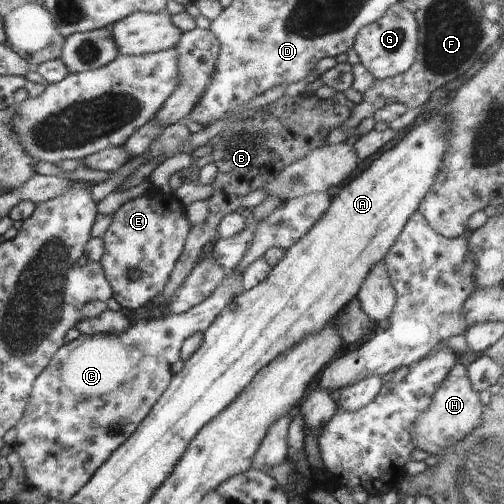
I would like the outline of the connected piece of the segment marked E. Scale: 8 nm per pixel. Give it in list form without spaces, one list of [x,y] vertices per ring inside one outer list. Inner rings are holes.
[[[151,189],[146,195],[136,196],[126,201],[112,216],[112,222],[102,238],[104,252],[100,263],[106,280],[112,287],[114,300],[128,310],[136,310],[163,292],[172,269],[182,254],[192,224],[186,216],[186,208],[174,193],[164,194],[156,189]],[[130,270],[137,270],[135,278],[130,278],[128,274]]]

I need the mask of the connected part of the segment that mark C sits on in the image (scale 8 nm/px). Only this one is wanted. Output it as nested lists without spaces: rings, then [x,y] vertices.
[[[239,269],[226,273],[224,280],[220,283],[220,286],[199,305],[191,308],[189,311],[176,314],[170,313],[164,314],[163,317],[157,317],[154,319],[140,319],[135,324],[131,324],[124,332],[120,334],[101,334],[94,336],[79,335],[70,343],[62,345],[56,354],[50,359],[48,366],[44,368],[42,372],[35,378],[31,393],[30,400],[26,404],[26,408],[22,413],[22,418],[15,424],[16,438],[12,443],[12,449],[18,454],[18,458],[24,467],[27,476],[27,488],[28,490],[38,488],[50,496],[50,499],[60,500],[63,503],[68,502],[87,482],[91,479],[91,476],[108,460],[108,457],[125,441],[129,436],[138,428],[138,425],[146,418],[146,415],[150,412],[150,409],[156,404],[156,401],[162,396],[162,393],[166,390],[173,377],[172,364],[176,364],[180,359],[181,346],[183,342],[193,334],[197,332],[203,333],[213,320],[222,312],[222,309],[234,299],[234,295],[238,295],[241,292],[241,274]]]

